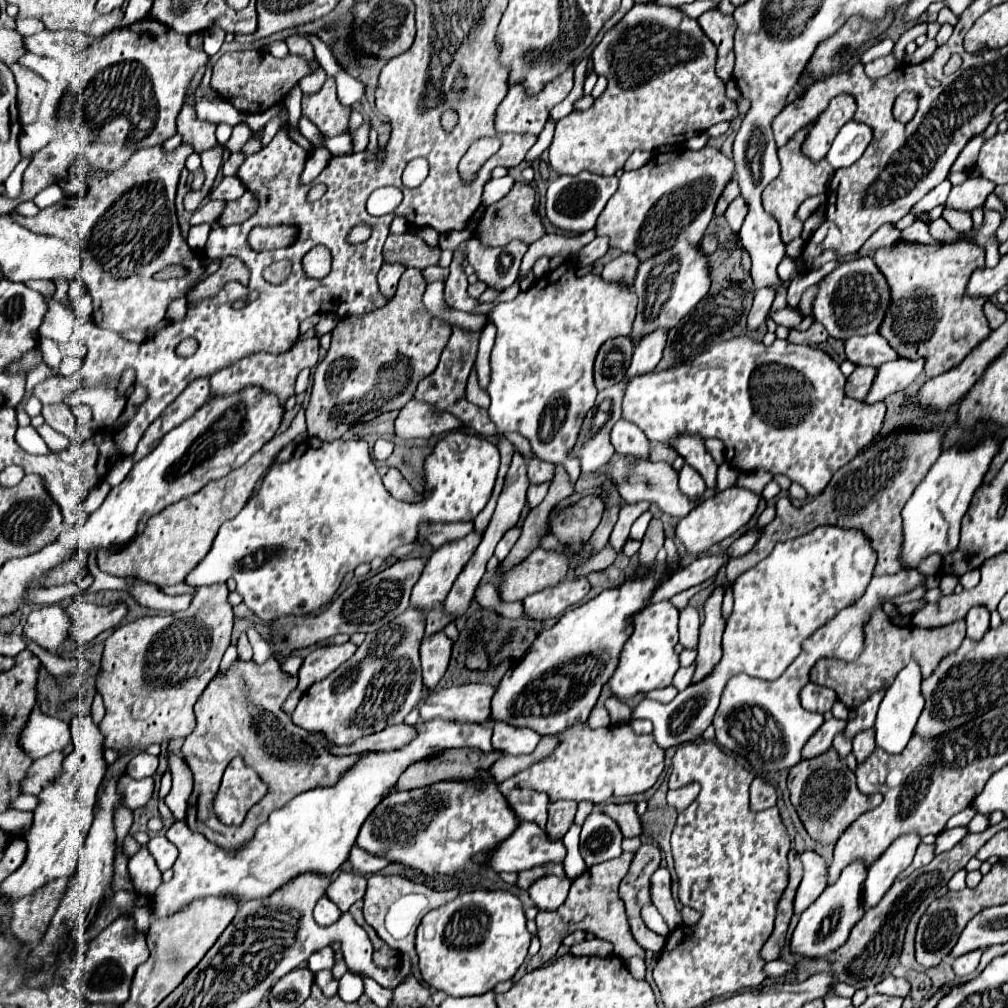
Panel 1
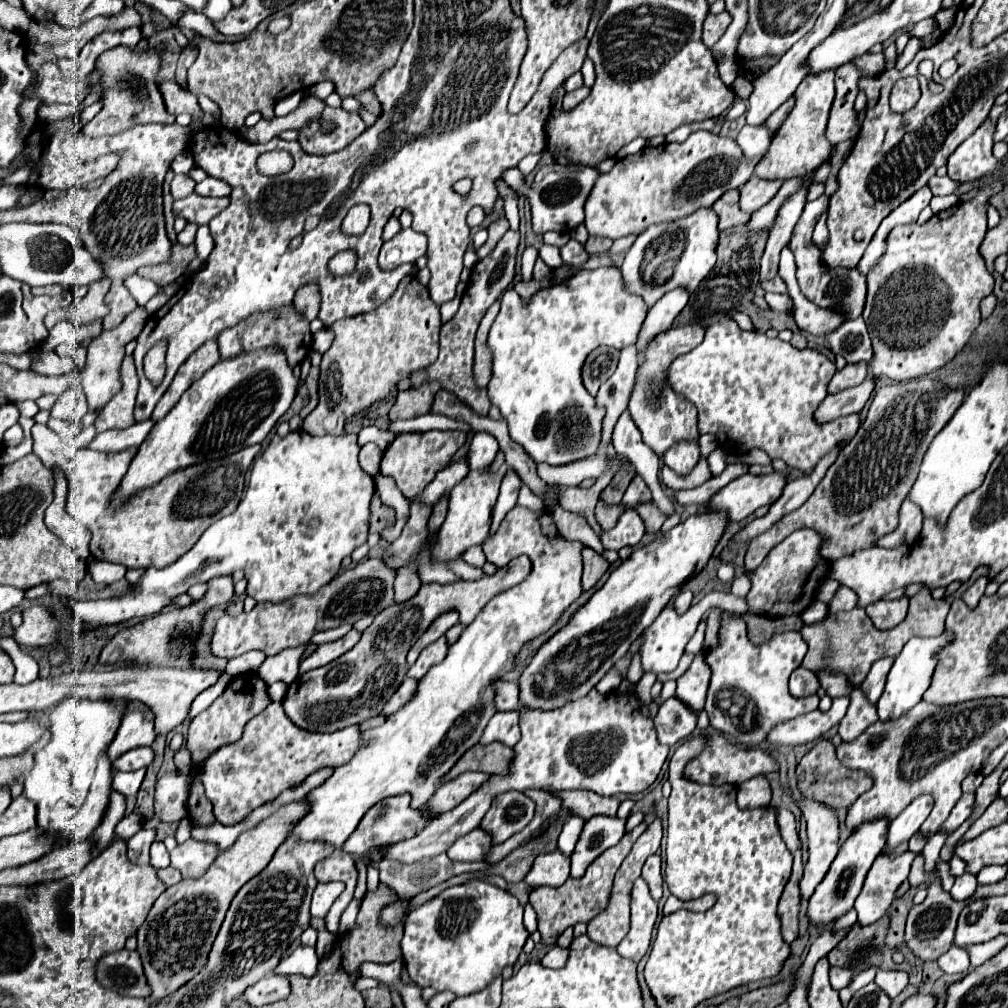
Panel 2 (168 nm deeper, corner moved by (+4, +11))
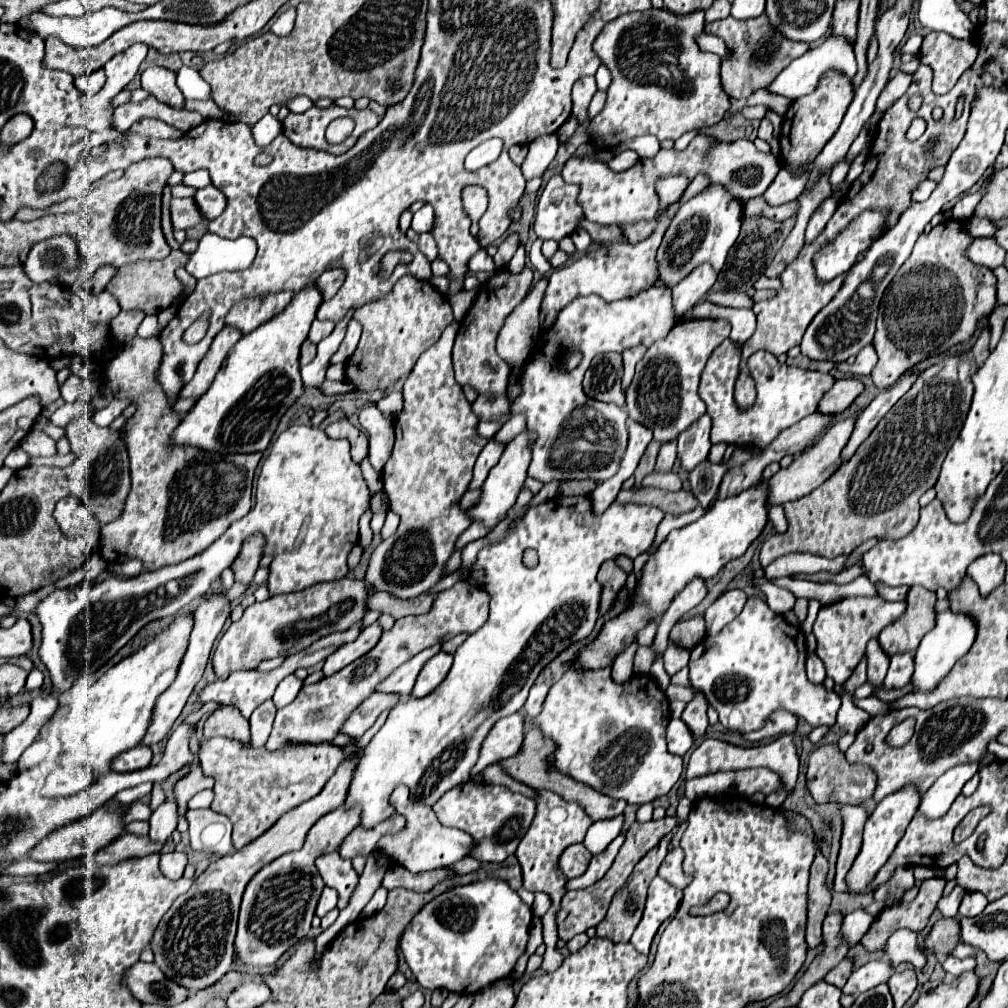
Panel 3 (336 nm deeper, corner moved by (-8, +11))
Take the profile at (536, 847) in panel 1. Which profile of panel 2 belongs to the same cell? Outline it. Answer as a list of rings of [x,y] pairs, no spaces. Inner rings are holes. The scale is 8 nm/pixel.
[[[475,828],[473,832],[457,838],[449,850],[447,856],[453,862],[477,862],[483,860],[485,854],[491,850],[491,838],[487,832],[483,832],[481,828]]]

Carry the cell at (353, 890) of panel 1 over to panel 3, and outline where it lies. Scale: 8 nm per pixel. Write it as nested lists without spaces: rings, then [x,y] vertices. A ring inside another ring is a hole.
[[[337,852],[333,854],[325,854],[321,858],[317,858],[317,870],[321,872],[323,880],[327,886],[335,888],[339,892],[339,904],[337,908],[345,908],[349,904],[349,898],[353,896],[359,876],[353,870],[351,860],[341,858]]]

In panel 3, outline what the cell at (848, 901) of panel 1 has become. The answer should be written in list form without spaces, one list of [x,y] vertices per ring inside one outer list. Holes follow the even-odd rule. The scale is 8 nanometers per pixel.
[[[903,788],[901,792],[895,792],[893,796],[887,796],[881,804],[877,804],[875,812],[869,816],[869,820],[865,824],[861,852],[857,854],[851,870],[845,876],[845,884],[849,888],[849,894],[861,894],[873,882],[879,868],[889,860],[897,842],[905,834],[907,824],[911,822],[911,818],[917,812],[917,804],[919,804],[919,796],[917,796],[917,792],[913,792],[913,788]]]

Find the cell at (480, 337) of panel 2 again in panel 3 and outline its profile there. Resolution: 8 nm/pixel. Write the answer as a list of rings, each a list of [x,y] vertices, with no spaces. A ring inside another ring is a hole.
[[[541,278],[527,296],[515,306],[515,310],[505,318],[503,328],[497,336],[497,354],[513,370],[527,358],[527,348],[533,348],[539,332],[539,306],[543,292],[547,288],[547,278]]]

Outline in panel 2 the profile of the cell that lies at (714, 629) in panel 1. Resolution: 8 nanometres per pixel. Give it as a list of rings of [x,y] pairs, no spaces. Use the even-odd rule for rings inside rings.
[[[699,652],[691,664],[691,668],[677,680],[677,700],[689,704],[693,712],[701,712],[705,704],[705,694],[709,688],[709,668],[703,662],[705,652]]]

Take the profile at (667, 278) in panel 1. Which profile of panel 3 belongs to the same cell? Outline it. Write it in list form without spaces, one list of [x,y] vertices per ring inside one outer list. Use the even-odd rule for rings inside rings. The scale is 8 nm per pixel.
[[[711,184],[701,194],[685,202],[675,218],[671,220],[663,242],[657,250],[657,266],[659,266],[659,280],[673,288],[683,278],[693,272],[693,268],[701,264],[711,264],[715,272],[719,272],[725,264],[727,252],[735,244],[741,228],[741,202],[731,198],[725,188]]]

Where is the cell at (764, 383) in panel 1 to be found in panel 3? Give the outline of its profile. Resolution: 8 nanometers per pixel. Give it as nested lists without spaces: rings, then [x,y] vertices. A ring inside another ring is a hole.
[[[727,338],[723,340],[713,354],[707,360],[707,366],[701,374],[699,382],[699,394],[707,404],[707,414],[713,420],[711,428],[711,442],[725,442],[725,444],[737,444],[737,446],[769,446],[785,428],[797,424],[801,418],[817,412],[819,400],[823,394],[827,394],[835,378],[831,374],[821,374],[817,370],[803,370],[795,366],[781,364],[777,356],[765,350],[757,350],[747,358],[747,368],[751,378],[755,380],[757,398],[751,408],[739,410],[735,404],[735,382],[739,378],[741,370],[741,352],[743,346],[735,340]]]

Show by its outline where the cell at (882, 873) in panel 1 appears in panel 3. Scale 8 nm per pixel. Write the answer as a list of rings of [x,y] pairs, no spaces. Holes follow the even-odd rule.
[[[959,764],[957,768],[951,768],[951,772],[945,772],[923,796],[919,804],[919,814],[935,820],[941,818],[953,804],[953,800],[959,796],[965,782],[977,772],[979,764]]]

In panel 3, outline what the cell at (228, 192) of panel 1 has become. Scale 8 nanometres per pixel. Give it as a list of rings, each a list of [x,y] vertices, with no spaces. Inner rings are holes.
[[[213,184],[197,190],[195,202],[203,208],[203,214],[205,214],[205,218],[209,218],[209,220],[215,220],[215,218],[223,212],[223,208],[227,206],[225,196],[223,196],[223,194],[219,192],[219,188],[215,188]]]

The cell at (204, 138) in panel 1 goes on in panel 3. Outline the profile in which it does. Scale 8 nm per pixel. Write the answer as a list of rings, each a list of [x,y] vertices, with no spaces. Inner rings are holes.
[[[151,66],[141,74],[141,86],[143,90],[157,96],[157,100],[171,104],[173,108],[185,108],[185,96],[177,86],[177,72]]]

